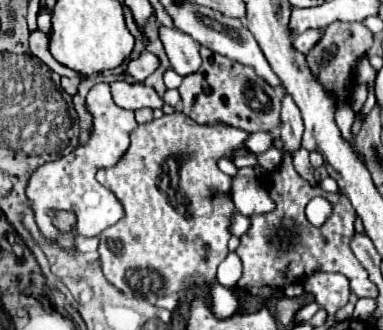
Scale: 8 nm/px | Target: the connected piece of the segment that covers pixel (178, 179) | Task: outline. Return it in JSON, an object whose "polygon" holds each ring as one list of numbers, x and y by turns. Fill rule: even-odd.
{"polygon":[[173,112,133,130,129,154,125,154,117,166,97,172,97,180,113,194,117,194,125,206,123,222,109,226,101,234,101,252,105,252,105,276,111,284,121,290,129,290,133,296,153,302,153,298,165,296,167,290,181,292,191,286,205,286,215,282,217,266,229,252,229,226,235,214,235,204,231,200,231,176,217,168,217,160,231,160,239,148,245,148,247,138,249,134,245,130,221,122,197,124,183,112]]}

